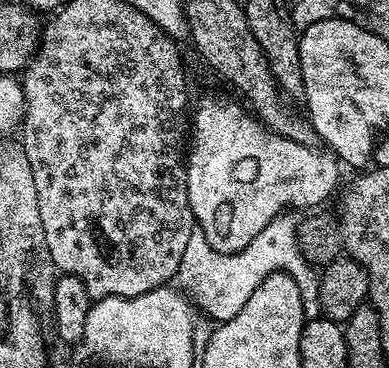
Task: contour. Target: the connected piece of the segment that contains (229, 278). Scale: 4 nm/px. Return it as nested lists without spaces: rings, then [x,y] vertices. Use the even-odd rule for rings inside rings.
[[[284,219],[271,220],[262,230],[262,234],[255,236],[250,246],[240,252],[214,250],[199,230],[192,231],[186,254],[182,254],[178,284],[191,297],[197,309],[205,308],[216,322],[234,318],[234,314],[238,314],[238,310],[246,306],[250,294],[254,294],[254,290],[262,286],[265,278],[275,272],[288,272],[300,287],[305,320],[321,319],[320,277],[317,269],[309,264],[300,252],[300,245],[296,242],[297,221]]]

